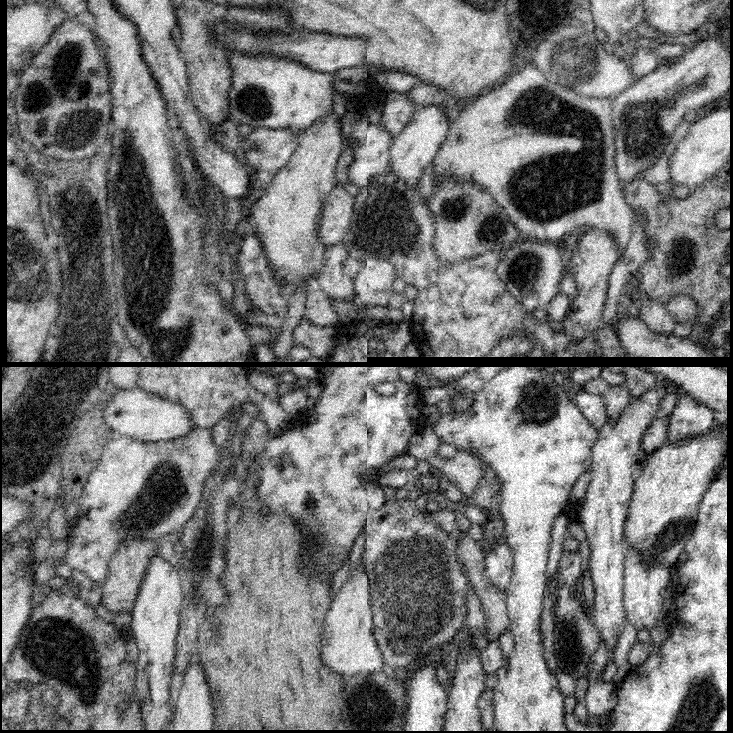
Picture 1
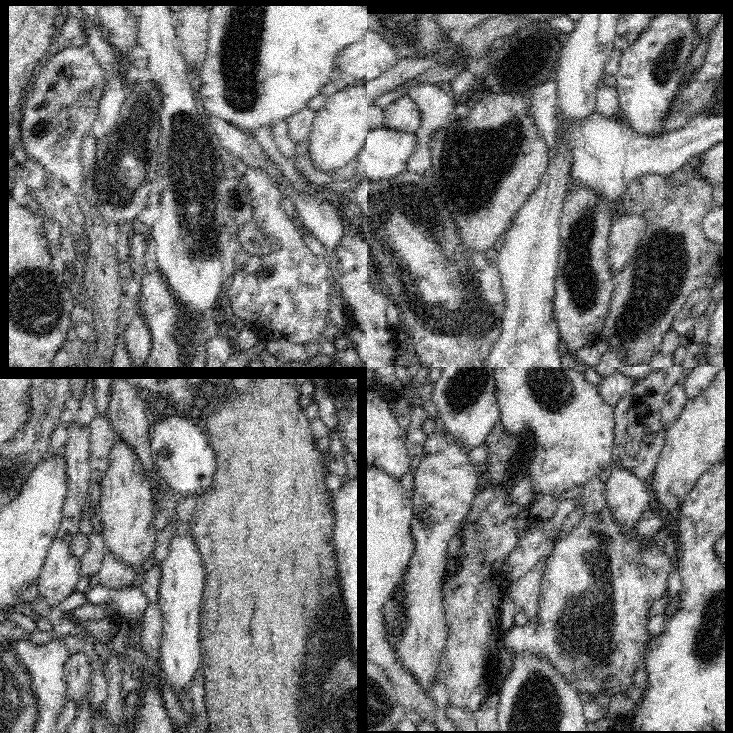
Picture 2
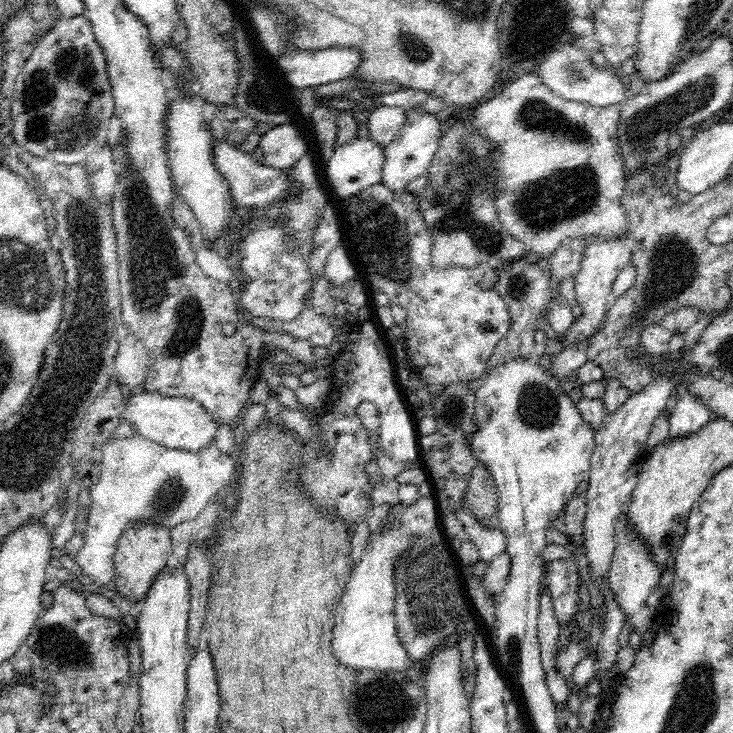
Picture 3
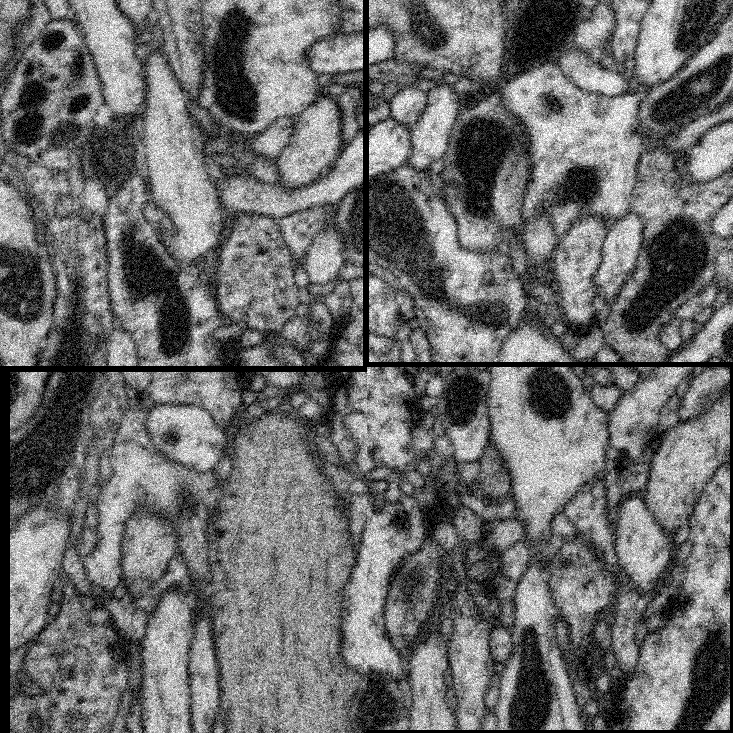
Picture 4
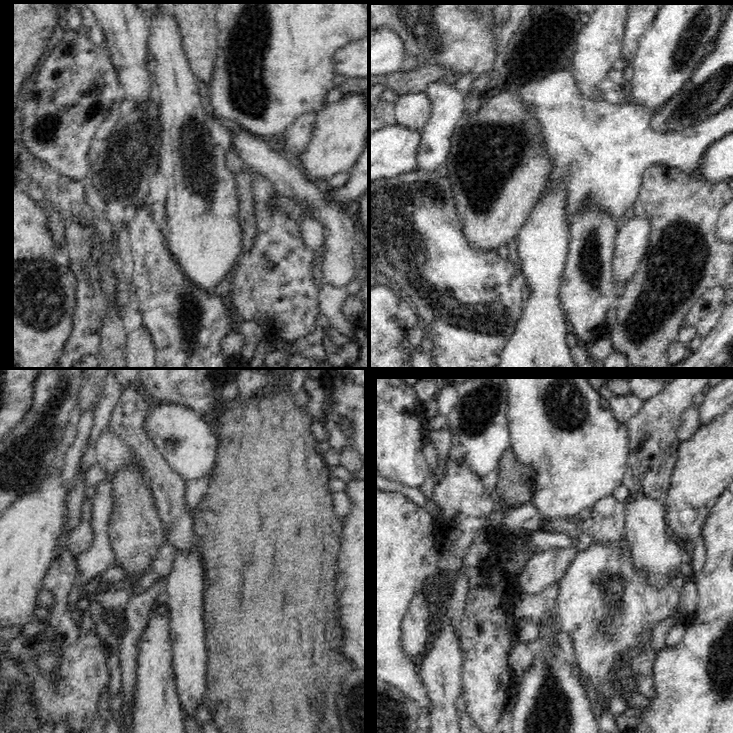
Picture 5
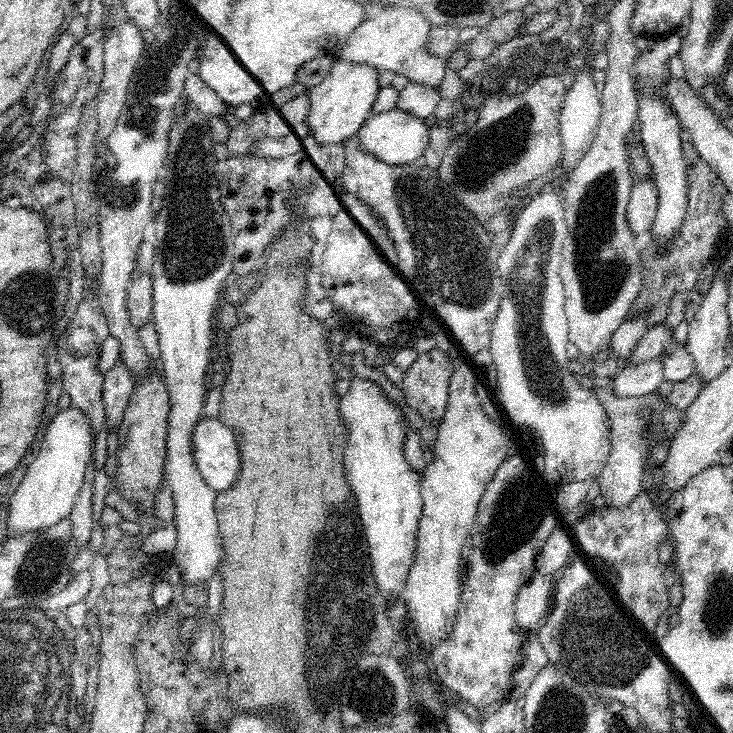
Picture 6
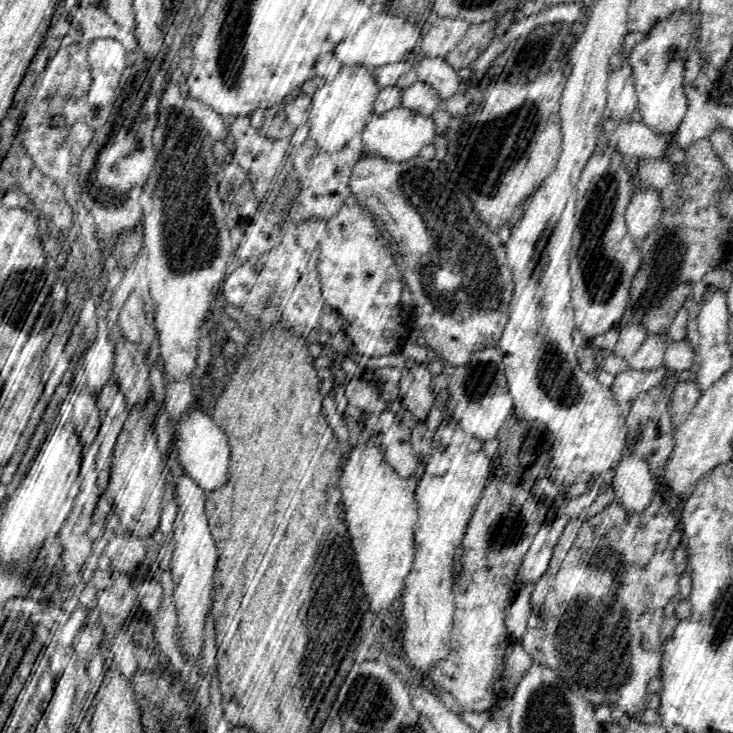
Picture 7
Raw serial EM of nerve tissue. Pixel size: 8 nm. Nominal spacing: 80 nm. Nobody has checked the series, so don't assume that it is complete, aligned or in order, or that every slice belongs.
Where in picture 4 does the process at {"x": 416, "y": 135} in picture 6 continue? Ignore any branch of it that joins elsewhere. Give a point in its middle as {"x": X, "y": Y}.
{"x": 381, "y": 148}

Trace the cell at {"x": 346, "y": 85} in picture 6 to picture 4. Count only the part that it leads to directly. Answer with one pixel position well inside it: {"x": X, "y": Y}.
{"x": 316, "y": 142}

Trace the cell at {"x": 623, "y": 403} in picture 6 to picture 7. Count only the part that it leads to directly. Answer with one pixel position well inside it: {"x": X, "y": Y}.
{"x": 634, "y": 487}

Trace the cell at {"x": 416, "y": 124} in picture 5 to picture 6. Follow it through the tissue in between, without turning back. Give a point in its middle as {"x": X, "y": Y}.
{"x": 415, "y": 100}

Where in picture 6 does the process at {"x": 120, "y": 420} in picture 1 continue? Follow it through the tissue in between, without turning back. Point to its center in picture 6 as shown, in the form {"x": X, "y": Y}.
{"x": 216, "y": 452}

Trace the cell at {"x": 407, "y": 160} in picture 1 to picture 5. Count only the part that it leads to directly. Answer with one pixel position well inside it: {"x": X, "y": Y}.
{"x": 448, "y": 105}

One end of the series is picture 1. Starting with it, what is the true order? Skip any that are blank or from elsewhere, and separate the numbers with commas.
1, 3, 4, 5, 2, 7, 6

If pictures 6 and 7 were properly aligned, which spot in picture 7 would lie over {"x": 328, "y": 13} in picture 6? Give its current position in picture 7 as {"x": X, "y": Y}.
{"x": 335, "y": 8}

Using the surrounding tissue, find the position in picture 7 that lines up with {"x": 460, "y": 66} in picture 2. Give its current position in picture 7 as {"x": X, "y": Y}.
{"x": 471, "y": 53}

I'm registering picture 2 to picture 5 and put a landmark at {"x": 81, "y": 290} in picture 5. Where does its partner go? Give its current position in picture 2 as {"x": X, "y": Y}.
{"x": 76, "y": 292}

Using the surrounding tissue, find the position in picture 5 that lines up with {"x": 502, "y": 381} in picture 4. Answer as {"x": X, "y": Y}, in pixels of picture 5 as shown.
{"x": 516, "y": 397}

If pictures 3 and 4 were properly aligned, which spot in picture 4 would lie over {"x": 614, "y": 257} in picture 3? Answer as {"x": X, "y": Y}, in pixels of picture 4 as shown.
{"x": 624, "y": 249}

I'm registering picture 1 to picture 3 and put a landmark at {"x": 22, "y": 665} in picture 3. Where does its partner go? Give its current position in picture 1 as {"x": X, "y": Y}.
{"x": 17, "y": 665}

